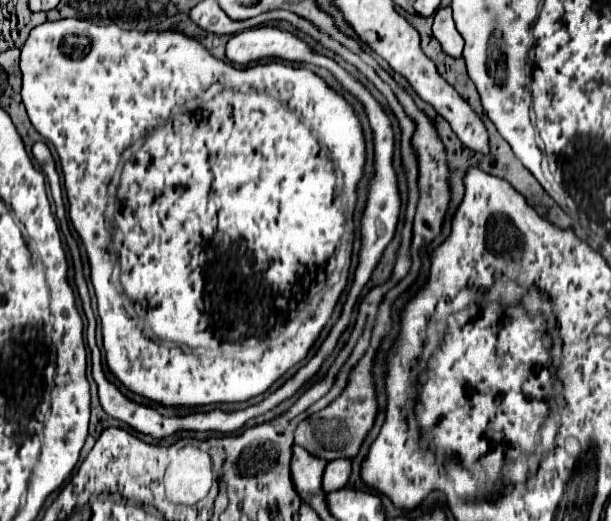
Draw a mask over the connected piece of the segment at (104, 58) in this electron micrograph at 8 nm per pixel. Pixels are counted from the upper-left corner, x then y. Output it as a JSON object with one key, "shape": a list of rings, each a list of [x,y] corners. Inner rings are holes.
{"shape":[[[61,19],[61,21],[47,21],[47,23],[43,23],[43,25],[39,25],[39,27],[35,27],[35,29],[33,29],[33,31],[31,31],[31,35],[29,35],[29,37],[27,37],[27,41],[25,41],[25,45],[23,45],[23,47],[21,47],[21,73],[23,73],[23,89],[21,89],[21,97],[23,97],[23,103],[25,103],[25,107],[27,107],[27,113],[29,113],[29,119],[31,119],[31,123],[33,123],[33,127],[35,127],[35,129],[37,129],[37,131],[39,131],[39,133],[41,133],[41,135],[43,135],[43,137],[45,137],[45,139],[47,139],[47,141],[51,141],[51,143],[53,143],[53,145],[55,145],[55,149],[57,149],[57,153],[59,153],[59,159],[61,159],[61,169],[63,169],[63,177],[64,177],[64,181],[63,181],[63,183],[64,183],[64,188],[65,188],[65,191],[67,191],[67,199],[69,199],[69,217],[71,217],[71,223],[73,223],[73,227],[75,227],[75,231],[77,231],[77,233],[79,233],[79,237],[81,237],[81,241],[83,241],[83,245],[85,245],[85,249],[87,249],[87,255],[89,255],[89,263],[91,263],[91,279],[93,279],[93,285],[95,285],[95,295],[97,295],[97,309],[99,309],[99,315],[101,315],[101,325],[103,325],[103,347],[105,347],[105,357],[107,357],[107,365],[109,365],[109,369],[111,369],[111,371],[113,371],[113,373],[115,373],[115,377],[117,377],[117,379],[119,379],[119,381],[121,381],[121,383],[123,383],[123,385],[125,385],[125,387],[127,387],[127,389],[131,389],[131,391],[135,391],[135,393],[139,393],[139,395],[143,395],[143,397],[149,397],[149,399],[151,399],[151,401],[157,401],[157,403],[161,403],[161,405],[167,405],[167,407],[197,407],[197,405],[209,405],[209,403],[237,403],[237,401],[247,401],[247,399],[249,399],[249,397],[255,397],[255,395],[261,395],[261,393],[265,393],[265,391],[267,391],[267,389],[269,389],[269,387],[271,387],[271,385],[273,385],[273,383],[275,383],[275,381],[277,381],[277,379],[279,379],[279,377],[281,377],[281,375],[283,375],[283,373],[285,373],[285,371],[287,371],[287,369],[289,369],[289,367],[293,367],[293,365],[295,365],[295,363],[299,363],[299,361],[301,361],[301,359],[303,359],[303,357],[305,357],[305,355],[307,355],[307,349],[309,349],[309,347],[311,347],[311,345],[313,345],[313,341],[315,341],[315,339],[317,339],[317,335],[319,335],[319,331],[321,331],[321,329],[323,329],[323,327],[325,327],[325,323],[327,323],[327,319],[329,319],[329,315],[331,315],[331,311],[333,311],[333,307],[335,307],[335,303],[338,303],[338,302],[339,302],[339,300],[340,300],[340,298],[341,298],[341,296],[342,296],[342,294],[343,294],[343,292],[344,292],[344,291],[345,291],[345,289],[346,289],[346,287],[347,287],[347,285],[348,285],[348,284],[349,284],[349,281],[348,281],[348,269],[349,269],[349,267],[350,267],[350,262],[351,262],[351,255],[352,255],[352,244],[353,244],[353,240],[354,240],[354,225],[353,225],[353,219],[352,219],[352,216],[353,216],[353,212],[354,212],[354,209],[355,209],[355,205],[356,205],[356,200],[357,200],[357,185],[358,185],[358,182],[359,182],[359,177],[361,177],[361,171],[363,171],[363,161],[365,161],[365,139],[363,139],[363,131],[361,131],[361,123],[359,123],[359,119],[357,119],[357,113],[355,113],[355,111],[353,111],[353,107],[351,107],[351,105],[349,105],[349,103],[347,103],[347,101],[345,101],[345,99],[343,99],[343,97],[341,97],[341,95],[339,95],[339,93],[337,93],[337,91],[333,91],[333,89],[331,89],[331,87],[327,87],[327,83],[325,83],[325,81],[323,81],[323,79],[319,79],[319,77],[317,77],[317,75],[313,75],[313,73],[311,73],[311,71],[309,71],[309,68],[307,68],[307,67],[299,67],[299,68],[296,68],[296,67],[293,67],[293,66],[291,66],[291,65],[288,65],[288,64],[286,64],[286,63],[283,63],[283,62],[281,62],[281,63],[279,63],[279,62],[278,62],[278,61],[270,61],[270,62],[269,62],[269,63],[267,63],[267,64],[260,64],[260,63],[258,63],[258,64],[257,64],[257,65],[255,65],[255,66],[249,66],[249,67],[246,67],[246,68],[244,68],[244,69],[242,69],[242,70],[238,70],[238,69],[235,69],[235,68],[234,68],[234,67],[231,67],[231,65],[227,65],[227,63],[223,63],[223,61],[219,61],[219,59],[215,59],[215,57],[213,57],[213,55],[211,55],[211,53],[209,53],[209,51],[207,51],[207,49],[205,49],[205,47],[203,47],[203,45],[201,45],[201,43],[199,43],[199,41],[195,41],[195,39],[189,39],[189,37],[187,37],[187,35],[183,35],[183,33],[177,33],[177,31],[163,31],[163,33],[157,33],[157,31],[151,31],[151,33],[141,33],[141,31],[123,31],[123,29],[119,29],[119,27],[117,27],[117,25],[107,25],[107,27],[97,27],[97,25],[93,25],[93,23],[89,23],[89,21],[77,21],[77,19]],[[215,81],[221,81],[221,85],[223,85],[223,89],[232,89],[232,90],[235,90],[235,91],[241,91],[241,92],[245,92],[245,91],[246,91],[246,90],[245,90],[245,87],[246,87],[246,86],[252,86],[252,87],[253,87],[253,89],[251,89],[251,91],[249,91],[249,93],[235,93],[235,91],[227,91],[227,95],[223,95],[223,93],[221,93],[221,95],[219,95],[219,99],[215,99],[215,101],[211,101],[211,111],[203,111],[203,109],[199,109],[199,111],[195,111],[195,113],[193,113],[193,115],[191,115],[191,119],[189,119],[189,123],[161,123],[161,121],[169,121],[169,117],[171,117],[171,113],[173,113],[173,109],[175,109],[175,107],[181,107],[181,105],[185,105],[185,103],[187,103],[187,101],[191,101],[191,99],[197,99],[197,97],[203,97],[203,95],[205,95],[205,91],[207,91],[207,89],[209,89],[209,87],[211,87],[211,85],[213,85],[213,83],[215,83]],[[275,93],[281,93],[281,97],[283,97],[283,99],[285,99],[285,101],[281,101],[281,99],[277,99],[277,97],[275,97]],[[139,141],[143,141],[143,145],[141,145],[141,147],[139,147],[139,151],[137,151],[137,153],[135,153],[135,159],[133,159],[133,161],[127,161],[127,163],[125,163],[125,165],[123,165],[123,173],[121,173],[121,185],[123,185],[123,187],[119,187],[119,201],[121,201],[121,209],[119,209],[119,213],[113,213],[113,227],[117,227],[117,231],[115,231],[115,245],[111,245],[111,241],[113,241],[113,239],[111,239],[111,235],[113,235],[113,233],[111,233],[111,223],[109,223],[109,219],[107,219],[107,217],[105,217],[105,209],[107,209],[107,187],[109,187],[109,183],[111,183],[111,179],[113,179],[113,175],[115,175],[115,173],[117,173],[117,167],[119,167],[119,163],[121,163],[121,155],[123,155],[123,153],[125,153],[125,151],[127,151],[127,149],[131,149],[131,147],[133,147],[133,145],[135,145],[135,143],[139,143]],[[115,259],[117,259],[117,261],[119,261],[119,265],[121,265],[121,269],[123,269],[123,271],[121,271],[121,285],[123,285],[123,287],[117,287],[117,285],[115,285],[115,283],[111,283],[111,275],[113,275],[113,269],[115,269],[115,265],[117,265],[117,263],[115,263]],[[123,295],[125,295],[125,296],[126,296],[126,297],[127,297],[127,299],[128,299],[128,302],[130,302],[130,304],[132,304],[132,305],[133,305],[133,307],[134,307],[134,311],[135,311],[135,316],[136,316],[136,317],[140,317],[140,318],[143,318],[143,319],[147,319],[147,322],[148,322],[148,326],[145,326],[145,327],[144,327],[144,328],[145,328],[145,332],[144,332],[144,335],[143,335],[143,331],[141,331],[141,329],[139,329],[139,327],[137,327],[137,319],[133,319],[133,317],[129,317],[129,313],[127,313],[127,311],[125,311],[125,305],[123,305]],[[221,295],[267,295],[267,297],[269,297],[269,295],[277,295],[277,305],[281,305],[281,299],[289,299],[289,297],[292,297],[292,307],[289,307],[289,309],[288,309],[288,311],[287,311],[287,316],[286,316],[286,317],[285,317],[285,320],[284,320],[284,321],[283,321],[283,322],[282,322],[282,323],[278,323],[278,322],[272,322],[272,320],[271,320],[271,319],[275,319],[275,309],[273,309],[273,307],[275,307],[275,305],[271,305],[271,301],[269,301],[269,307],[265,307],[265,309],[263,309],[263,303],[267,303],[267,301],[265,301],[265,299],[267,299],[267,297],[263,297],[263,299],[261,299],[261,301],[243,301],[243,297],[239,297],[239,299],[237,299],[237,301],[231,301],[231,309],[229,309],[229,311],[221,311]],[[219,317],[223,317],[223,319],[225,319],[225,323],[227,323],[227,329],[225,329],[225,331],[223,331],[223,335],[221,335],[221,333],[215,333],[215,319],[219,319]],[[235,327],[236,327],[236,328],[237,328],[237,332],[238,332],[238,333],[239,333],[239,336],[240,336],[240,339],[239,339],[239,341],[237,341],[237,345],[236,345],[236,342],[231,342],[231,341],[229,341],[229,342],[228,342],[228,340],[224,340],[224,341],[223,341],[223,342],[222,342],[222,343],[221,343],[221,345],[220,345],[220,349],[217,349],[217,351],[215,351],[215,353],[212,353],[212,354],[215,354],[215,355],[203,355],[203,351],[189,351],[189,347],[219,347],[219,337],[225,337],[225,339],[233,339],[233,331],[235,331]],[[248,327],[251,327],[251,329],[255,329],[255,337],[254,337],[254,338],[248,338],[248,339],[247,339],[247,338],[245,338],[245,336],[246,336],[246,332],[247,332],[247,329],[248,329]]]}

